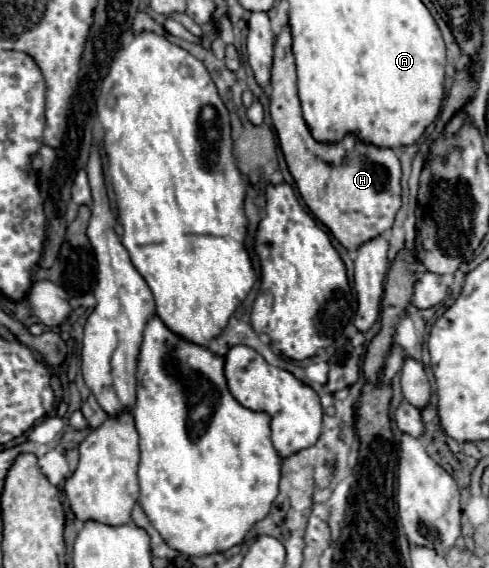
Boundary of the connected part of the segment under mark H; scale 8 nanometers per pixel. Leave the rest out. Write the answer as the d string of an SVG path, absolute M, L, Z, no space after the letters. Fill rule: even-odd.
M285 27L277 35L273 73L271 73L271 119L279 137L279 147L293 175L297 189L311 213L333 233L333 237L351 253L367 239L375 239L393 227L395 213L401 207L401 165L391 149L361 143L347 135L341 143L317 143L301 115L297 97L295 59L291 53L291 35Z

